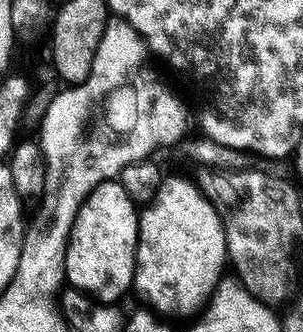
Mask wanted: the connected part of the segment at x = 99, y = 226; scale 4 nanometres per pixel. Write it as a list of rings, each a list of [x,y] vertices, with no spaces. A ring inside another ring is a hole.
[[[116,179],[100,183],[84,199],[66,244],[66,281],[75,289],[107,303],[117,302],[134,284],[140,213]]]

